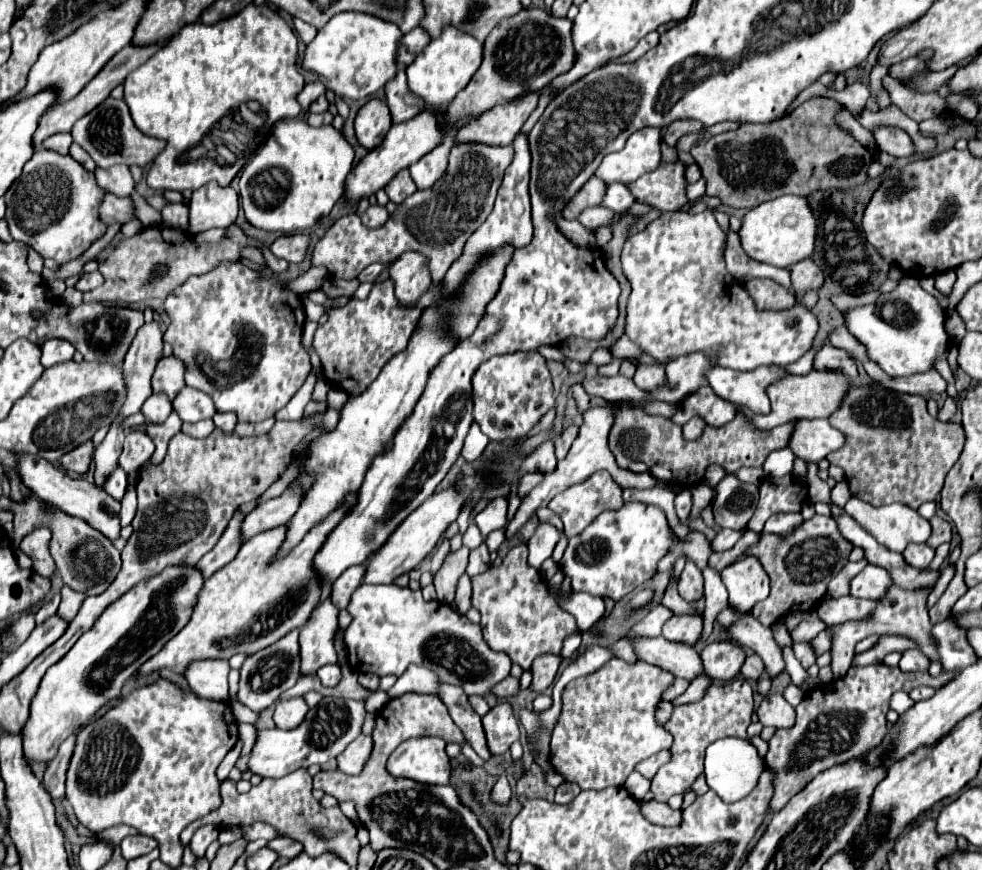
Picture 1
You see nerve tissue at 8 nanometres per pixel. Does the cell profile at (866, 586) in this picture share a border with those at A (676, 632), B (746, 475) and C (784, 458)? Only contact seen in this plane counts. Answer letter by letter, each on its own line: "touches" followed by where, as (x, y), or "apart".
A: apart
B: apart
C: apart

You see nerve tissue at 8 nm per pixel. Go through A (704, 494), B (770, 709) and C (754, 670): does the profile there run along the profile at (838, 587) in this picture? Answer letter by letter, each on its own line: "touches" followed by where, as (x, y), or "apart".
A: apart
B: apart
C: apart

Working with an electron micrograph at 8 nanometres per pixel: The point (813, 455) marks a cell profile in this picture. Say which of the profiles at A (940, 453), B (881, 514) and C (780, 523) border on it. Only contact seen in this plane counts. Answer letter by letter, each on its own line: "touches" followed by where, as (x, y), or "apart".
A: touches (842, 436)
B: apart
C: apart

